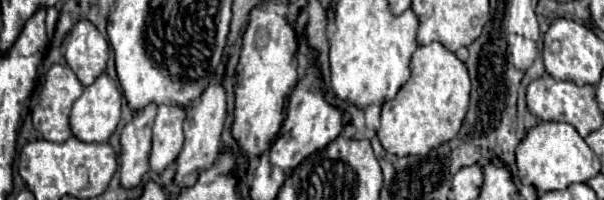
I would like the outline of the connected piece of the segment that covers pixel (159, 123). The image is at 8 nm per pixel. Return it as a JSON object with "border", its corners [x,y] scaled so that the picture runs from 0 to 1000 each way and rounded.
{"border":[[[263,530],[253,620],[253,730],[247,770],[247,830],[267,870],[280,820],[290,810],[303,740],[303,600],[306,550],[296,530]]]}

